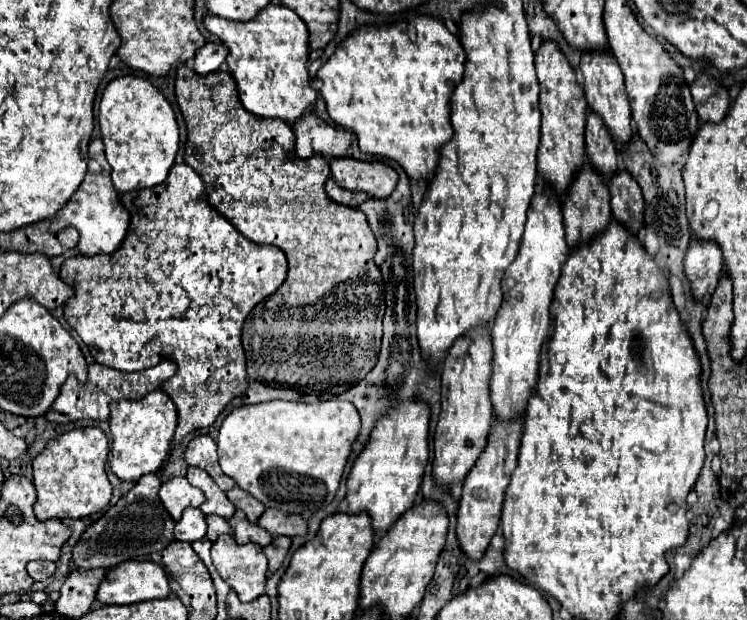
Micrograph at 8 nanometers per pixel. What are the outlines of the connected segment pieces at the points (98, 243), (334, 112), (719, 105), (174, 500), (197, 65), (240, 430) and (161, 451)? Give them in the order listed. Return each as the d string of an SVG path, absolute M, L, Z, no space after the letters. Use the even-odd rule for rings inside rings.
M95 138L89 144L89 160L87 160L87 174L77 192L71 196L71 200L55 214L51 220L49 230L59 232L67 226L77 228L79 232L79 244L77 250L83 256L95 256L95 254L111 254L113 250L119 248L123 242L127 228L129 228L129 212L119 200L117 190L113 188L111 182L111 168L107 166L105 154L103 154L103 140Z
M431 16L401 18L395 24L385 24L381 28L371 26L369 30L357 30L357 34L351 34L319 70L319 92L333 122L357 136L363 154L395 160L411 180L431 182L439 162L437 152L453 136L449 102L455 86L463 80L465 58L467 56L459 38L445 26L443 20Z
M707 74L691 84L691 96L701 122L719 124L725 118L729 110L729 94L719 82L711 80Z
M183 476L163 482L159 488L159 498L175 522L181 520L181 512L187 506L201 506L205 502L205 494L199 488L191 486Z
M207 42L203 48L197 50L195 60L193 60L193 68L197 74L215 72L221 68L227 54L229 54L229 50L221 42Z
M329 400L329 402L261 402L249 406L237 406L225 418L217 434L217 450L221 470L231 476L239 488L253 494L267 508L281 508L285 512L297 512L309 518L313 512L333 502L339 488L343 468L351 454L351 446L361 430L359 412L351 402Z
M153 390L141 400L111 402L111 470L121 480L137 482L145 474L157 472L171 456L171 440L177 428L177 408L163 390Z

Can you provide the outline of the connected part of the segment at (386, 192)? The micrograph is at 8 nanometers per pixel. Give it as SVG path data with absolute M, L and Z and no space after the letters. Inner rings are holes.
M333 158L331 174L341 188L365 192L371 198L389 198L397 186L397 172L383 162Z

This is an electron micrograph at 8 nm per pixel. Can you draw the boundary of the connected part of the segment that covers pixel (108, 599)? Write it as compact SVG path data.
M127 560L105 572L97 600L103 604L137 604L169 594L169 580L161 566L151 560Z

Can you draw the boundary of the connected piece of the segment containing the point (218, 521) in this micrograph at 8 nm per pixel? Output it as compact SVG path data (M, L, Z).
M209 514L207 516L207 538L211 540L211 542L215 542L221 534L231 534L233 530L231 530L231 526L229 526L229 522L225 520L225 518L221 518L221 516L217 516L217 514Z

